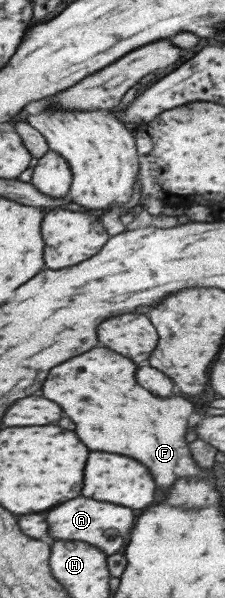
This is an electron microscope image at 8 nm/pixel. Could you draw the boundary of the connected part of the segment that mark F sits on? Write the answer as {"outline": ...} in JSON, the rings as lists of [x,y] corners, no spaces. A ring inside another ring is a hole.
{"outline":[[[94,347],[52,367],[40,393],[44,399],[54,401],[62,413],[74,421],[76,437],[90,451],[118,453],[136,459],[150,471],[158,491],[166,493],[172,483],[182,477],[204,479],[206,471],[196,467],[185,441],[188,417],[194,412],[194,405],[180,397],[160,399],[142,387],[132,391],[136,387],[134,369],[136,365],[126,357],[104,347]]]}

